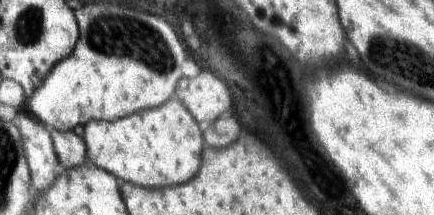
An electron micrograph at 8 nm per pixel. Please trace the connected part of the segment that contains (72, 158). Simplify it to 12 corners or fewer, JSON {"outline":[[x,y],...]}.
{"outline":[[50,130],[62,170],[87,162],[83,138]]}

